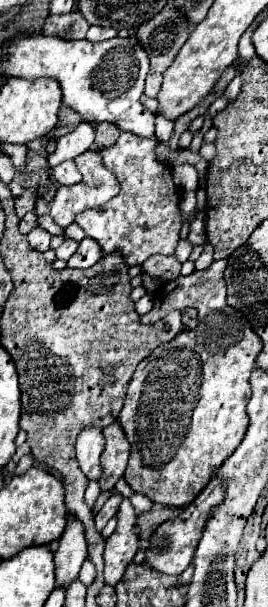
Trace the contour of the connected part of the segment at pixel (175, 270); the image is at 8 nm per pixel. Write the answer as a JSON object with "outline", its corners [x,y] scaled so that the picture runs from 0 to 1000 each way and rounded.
{"outline":[[[575,418],[560,422],[537,435],[530,445],[560,455],[590,455],[604,461],[657,461],[672,455],[672,432],[657,428],[657,422],[604,422],[604,418]]]}

